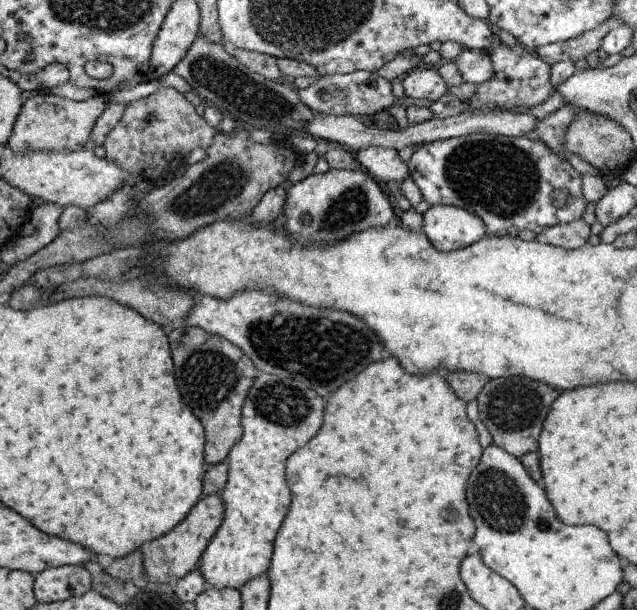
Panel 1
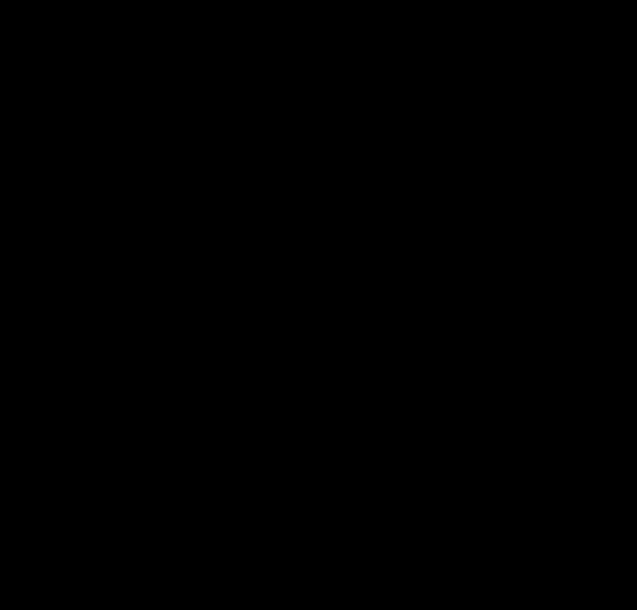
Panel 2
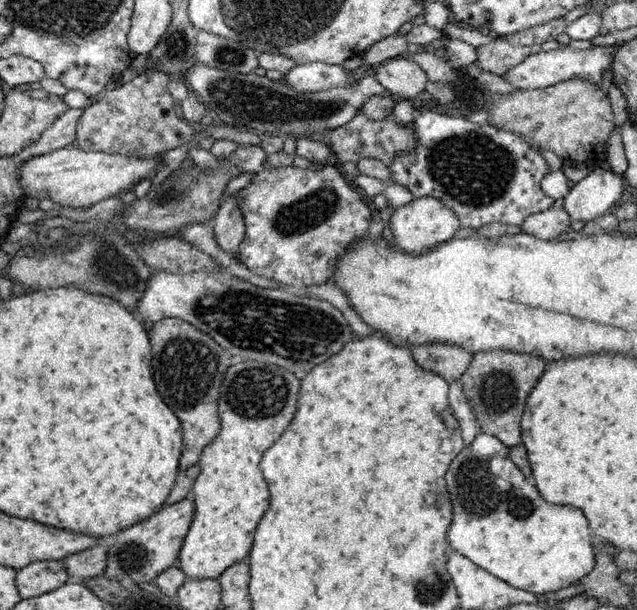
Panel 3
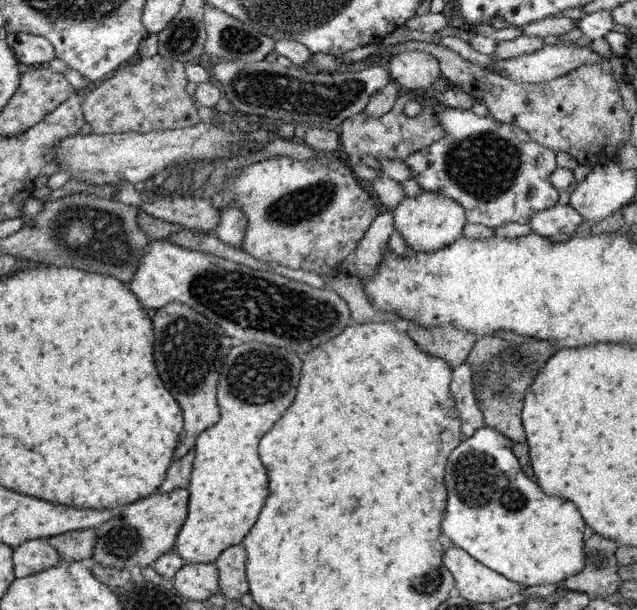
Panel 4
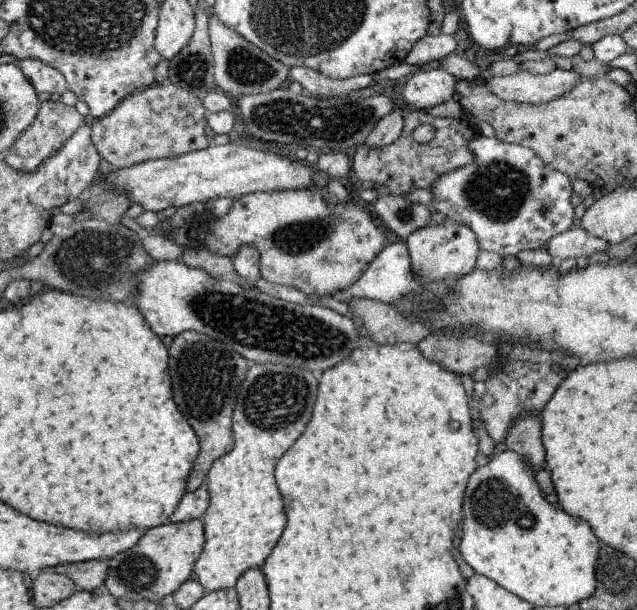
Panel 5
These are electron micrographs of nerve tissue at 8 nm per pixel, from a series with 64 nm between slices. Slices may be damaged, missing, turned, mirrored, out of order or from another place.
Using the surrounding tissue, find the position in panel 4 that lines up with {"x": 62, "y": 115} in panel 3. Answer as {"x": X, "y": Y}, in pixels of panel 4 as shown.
{"x": 73, "y": 94}

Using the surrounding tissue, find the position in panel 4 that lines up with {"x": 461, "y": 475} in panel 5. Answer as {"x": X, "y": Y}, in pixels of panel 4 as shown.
{"x": 443, "y": 452}

